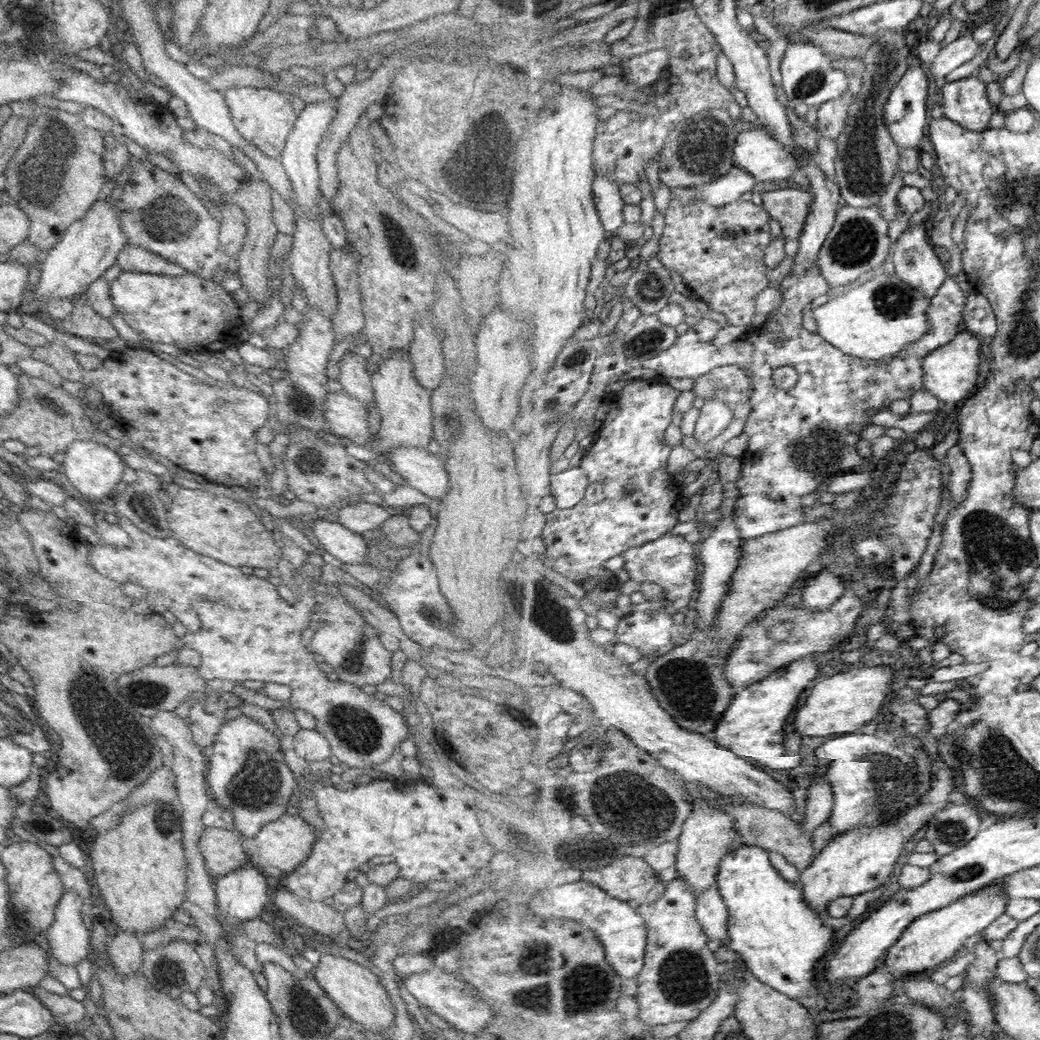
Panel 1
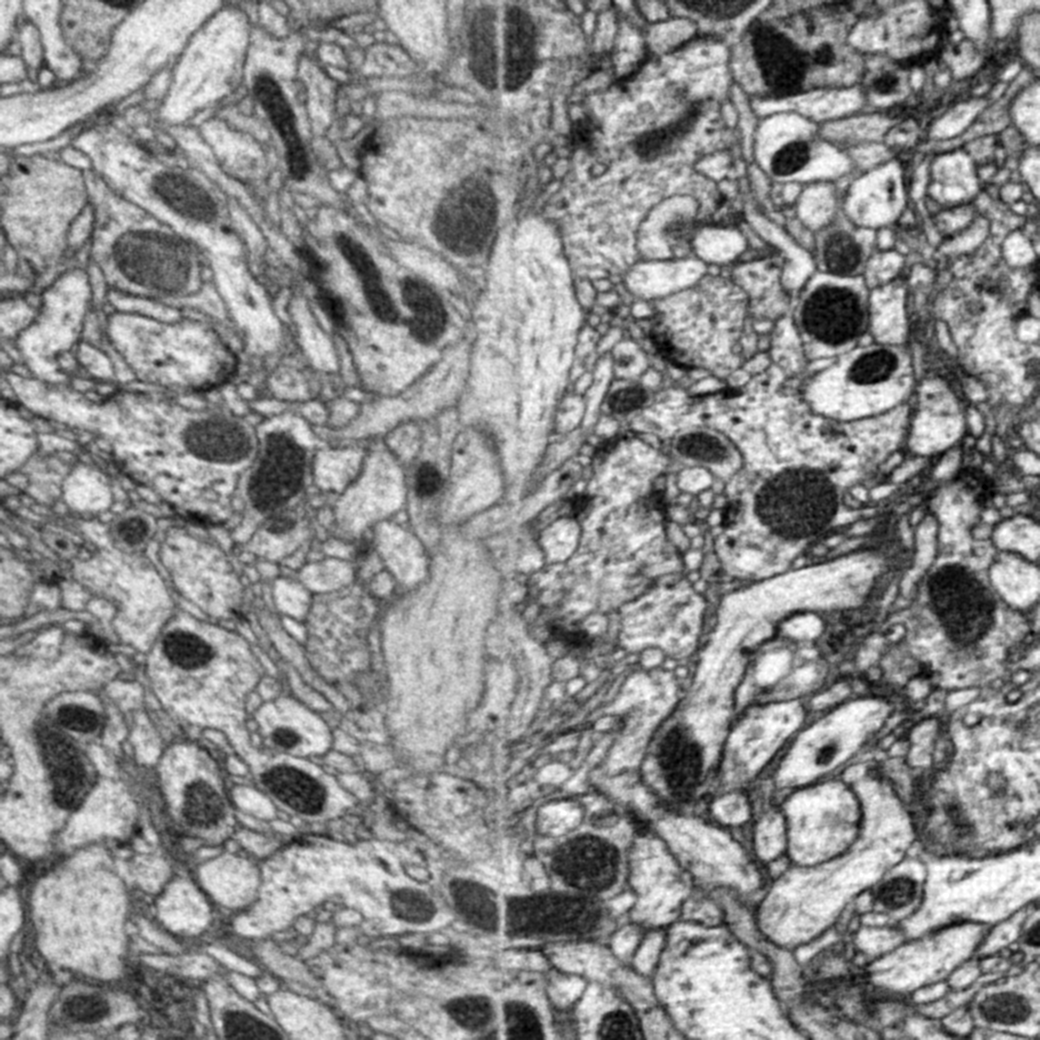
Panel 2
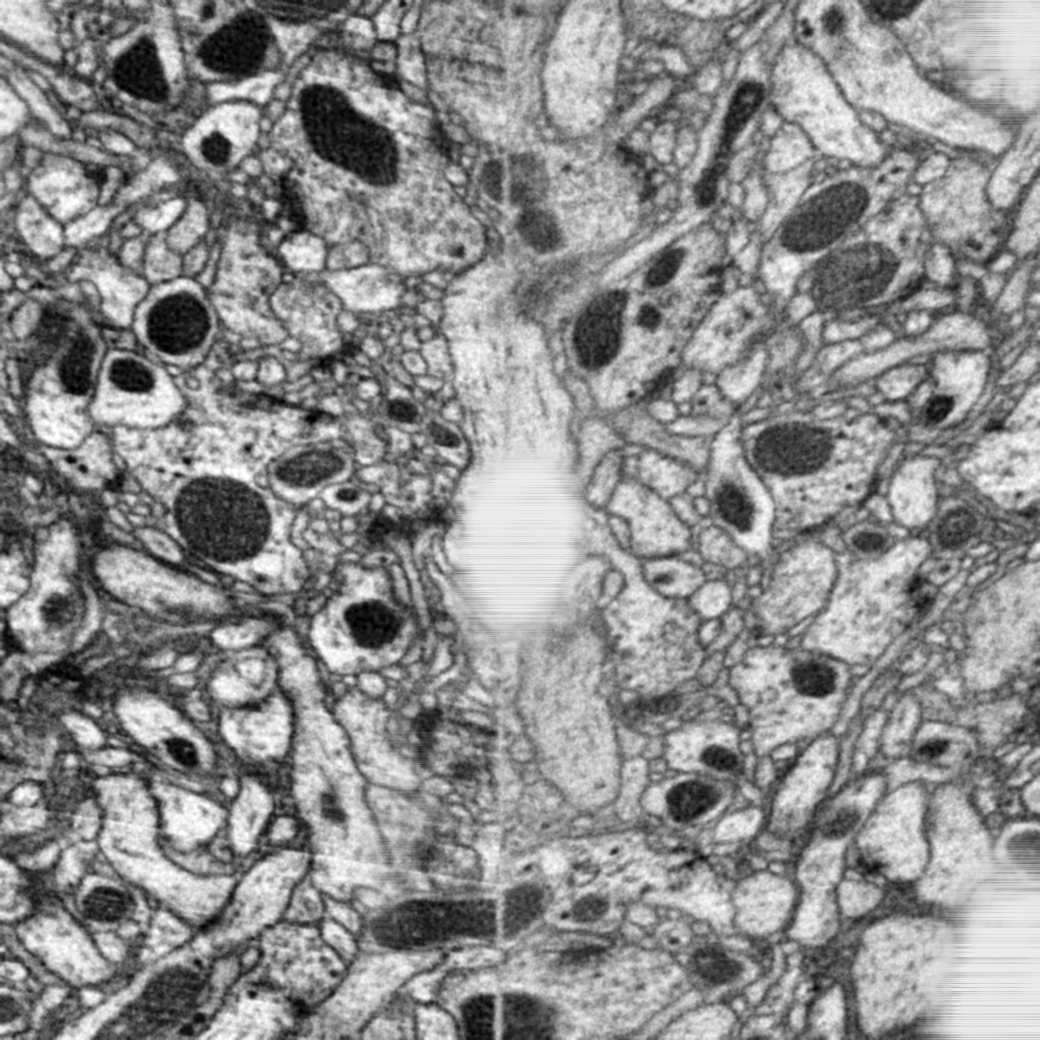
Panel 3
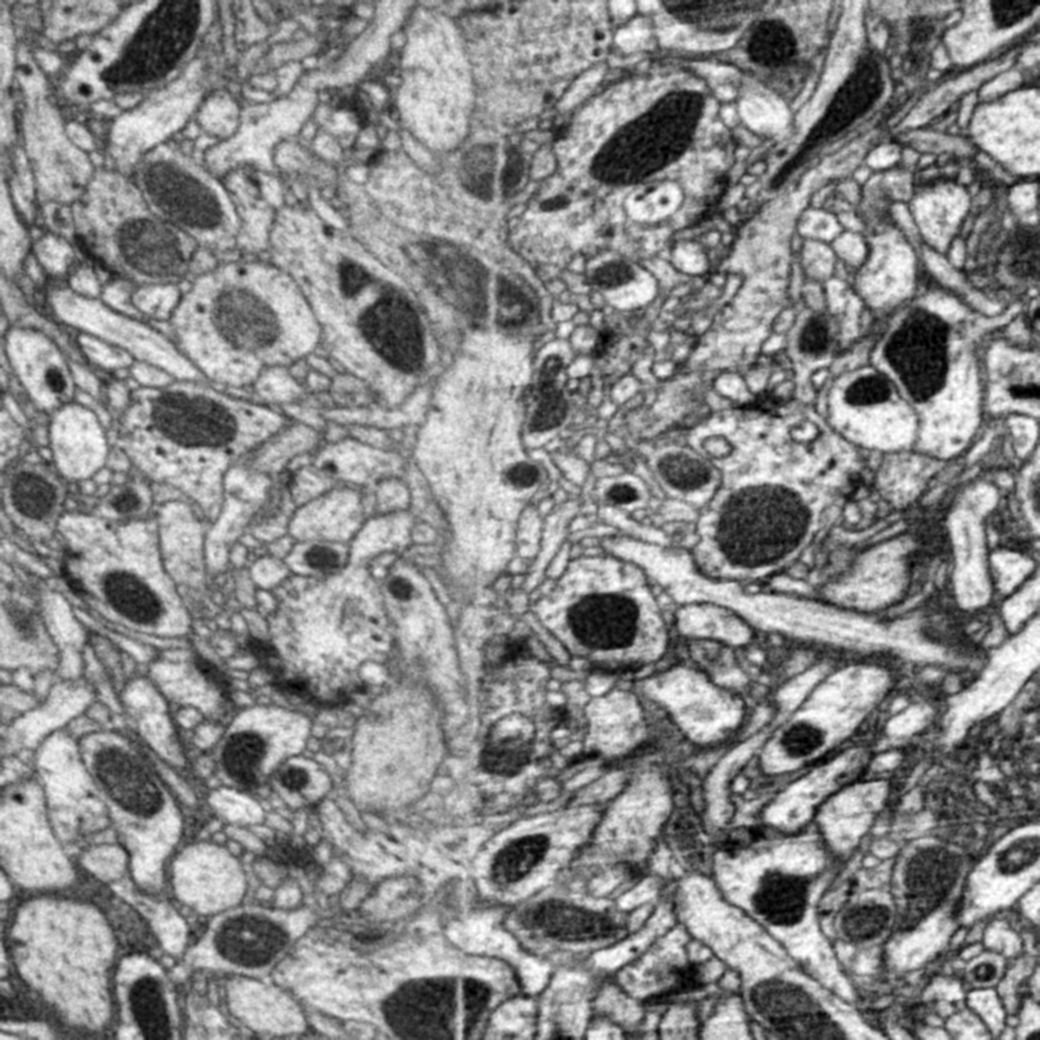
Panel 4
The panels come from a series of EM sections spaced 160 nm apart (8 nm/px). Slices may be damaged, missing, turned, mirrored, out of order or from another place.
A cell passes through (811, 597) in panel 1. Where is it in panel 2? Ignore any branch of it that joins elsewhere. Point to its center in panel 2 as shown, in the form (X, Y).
(808, 626)

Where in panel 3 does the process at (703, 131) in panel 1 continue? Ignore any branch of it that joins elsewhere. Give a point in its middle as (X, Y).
(339, 256)

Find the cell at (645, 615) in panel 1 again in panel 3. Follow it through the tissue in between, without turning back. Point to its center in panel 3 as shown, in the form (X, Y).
(363, 719)

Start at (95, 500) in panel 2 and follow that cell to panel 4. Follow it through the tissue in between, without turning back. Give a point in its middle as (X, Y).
(80, 446)

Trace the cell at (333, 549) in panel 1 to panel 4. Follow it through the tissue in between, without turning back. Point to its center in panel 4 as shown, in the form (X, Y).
(267, 573)

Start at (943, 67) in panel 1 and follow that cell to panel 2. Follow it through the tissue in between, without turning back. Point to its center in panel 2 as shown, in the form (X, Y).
(965, 110)

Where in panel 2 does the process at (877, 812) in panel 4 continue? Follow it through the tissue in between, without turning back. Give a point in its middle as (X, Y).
(800, 906)

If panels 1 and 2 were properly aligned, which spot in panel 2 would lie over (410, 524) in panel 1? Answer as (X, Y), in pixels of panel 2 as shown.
(363, 592)

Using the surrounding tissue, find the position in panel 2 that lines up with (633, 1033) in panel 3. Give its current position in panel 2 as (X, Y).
(369, 1023)

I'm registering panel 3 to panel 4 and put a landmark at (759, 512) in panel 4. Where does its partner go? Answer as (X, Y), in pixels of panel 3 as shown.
(226, 506)

